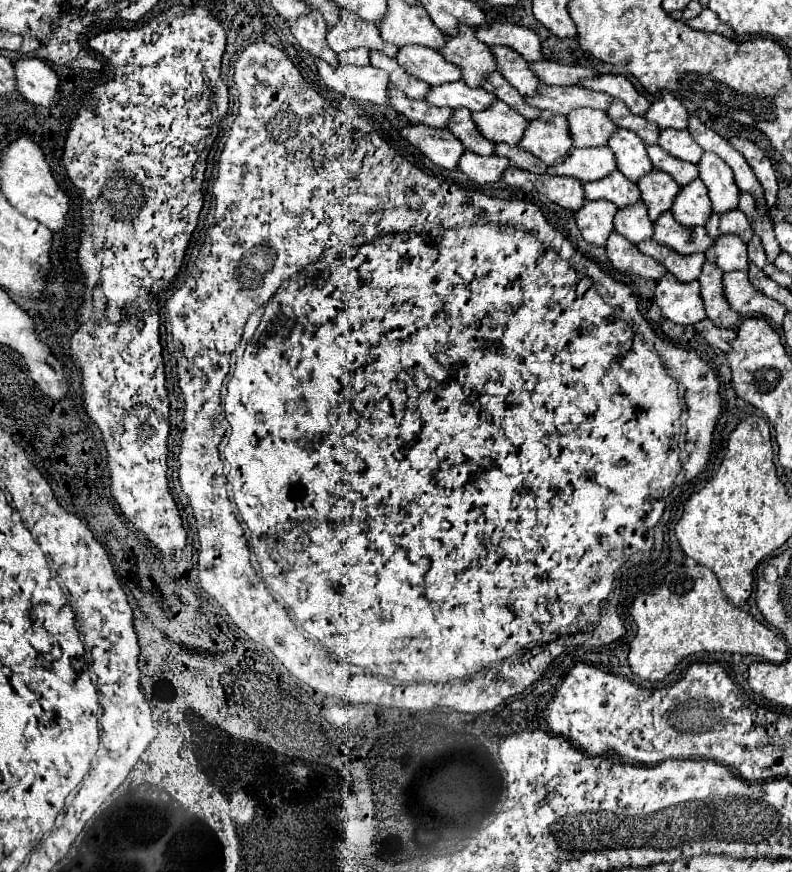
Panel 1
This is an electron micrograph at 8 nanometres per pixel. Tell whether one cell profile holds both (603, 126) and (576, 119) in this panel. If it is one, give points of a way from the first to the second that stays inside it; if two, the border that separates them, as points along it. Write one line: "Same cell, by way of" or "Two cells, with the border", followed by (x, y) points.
Same cell, by way of (606, 122)

